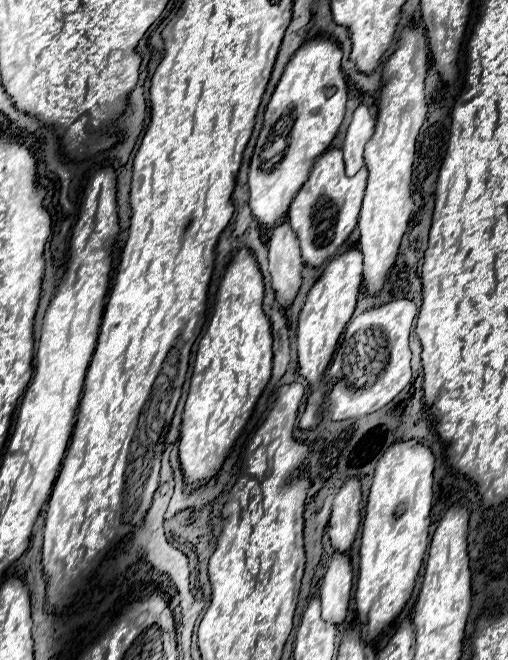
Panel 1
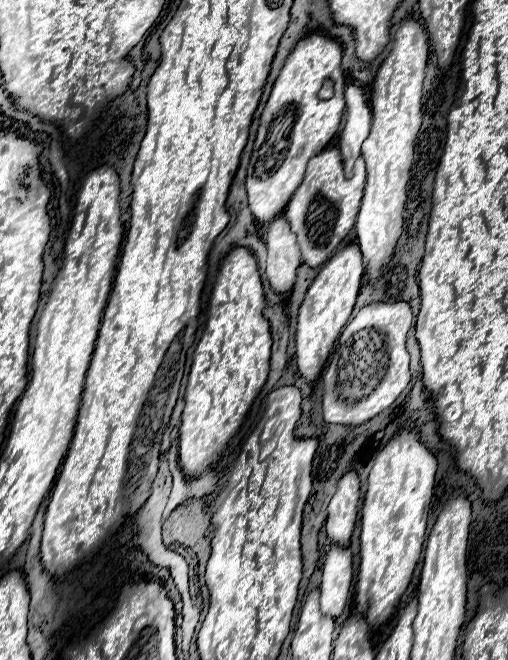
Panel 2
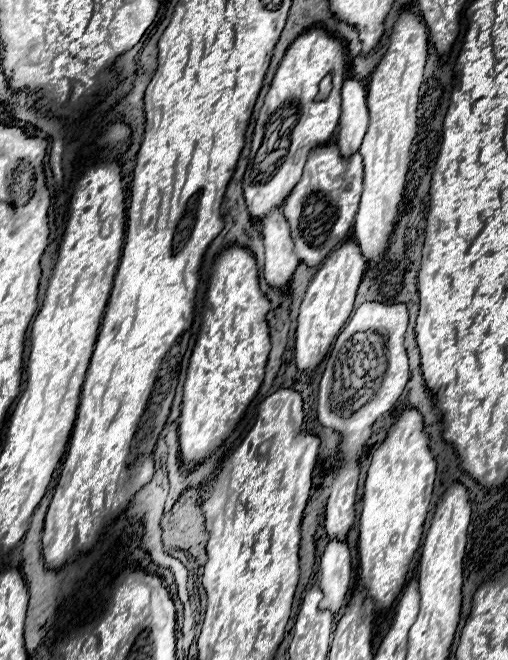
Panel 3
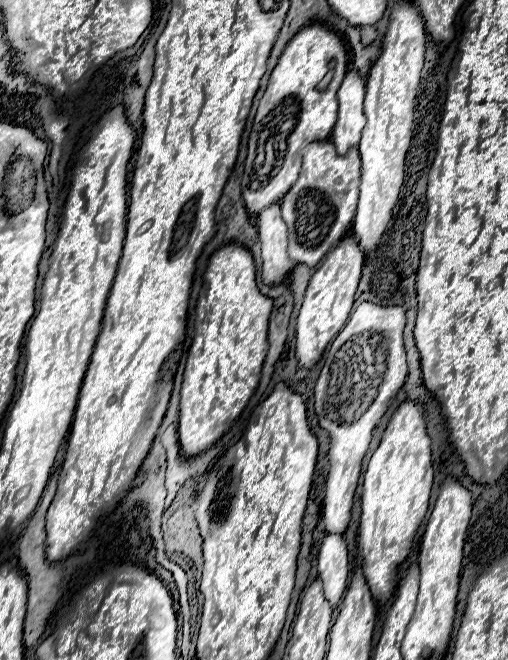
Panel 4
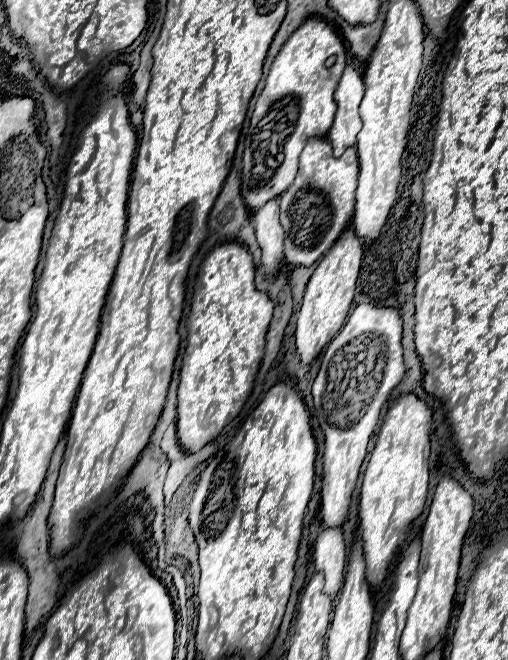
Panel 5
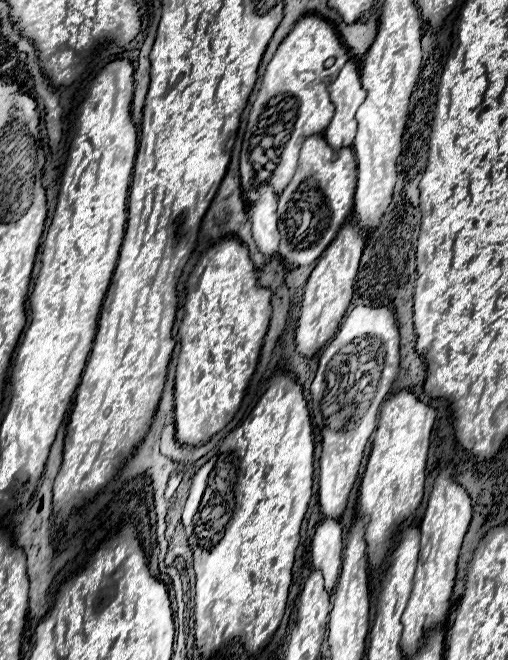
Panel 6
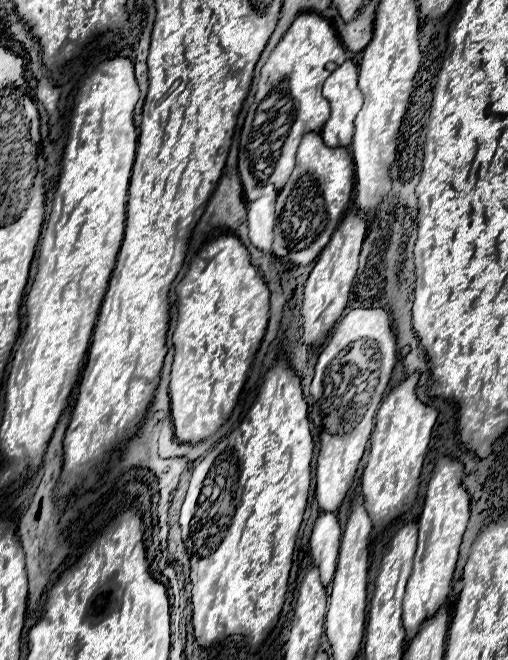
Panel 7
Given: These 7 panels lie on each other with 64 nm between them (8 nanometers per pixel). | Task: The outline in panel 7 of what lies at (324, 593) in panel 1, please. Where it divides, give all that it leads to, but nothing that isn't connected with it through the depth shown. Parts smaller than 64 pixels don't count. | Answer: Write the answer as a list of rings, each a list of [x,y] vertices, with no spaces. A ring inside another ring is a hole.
[[[320,512],[312,528],[310,552],[312,552],[314,564],[320,568],[324,586],[332,582],[332,572],[336,570],[340,536],[342,536],[342,530],[336,518],[336,512]]]

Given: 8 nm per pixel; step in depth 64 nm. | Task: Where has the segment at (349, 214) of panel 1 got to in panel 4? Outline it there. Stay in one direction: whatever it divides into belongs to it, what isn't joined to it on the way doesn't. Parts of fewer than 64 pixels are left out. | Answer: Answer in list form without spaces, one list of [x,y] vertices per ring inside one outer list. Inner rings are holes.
[[[312,142],[302,150],[302,170],[298,182],[282,198],[282,218],[288,226],[288,256],[298,264],[316,266],[326,252],[352,226],[356,196],[360,186],[360,156],[350,148],[344,156],[336,154],[330,142]]]

